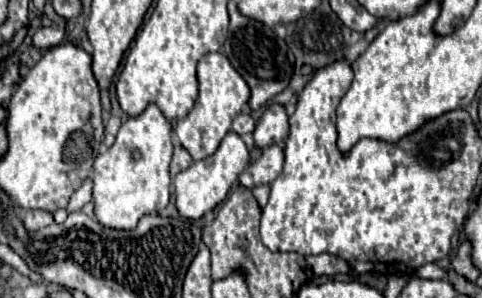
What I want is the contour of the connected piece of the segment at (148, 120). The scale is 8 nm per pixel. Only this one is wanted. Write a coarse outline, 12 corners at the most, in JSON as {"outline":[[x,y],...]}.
{"outline":[[154,104],[94,162],[106,228],[170,200],[172,126]]}

